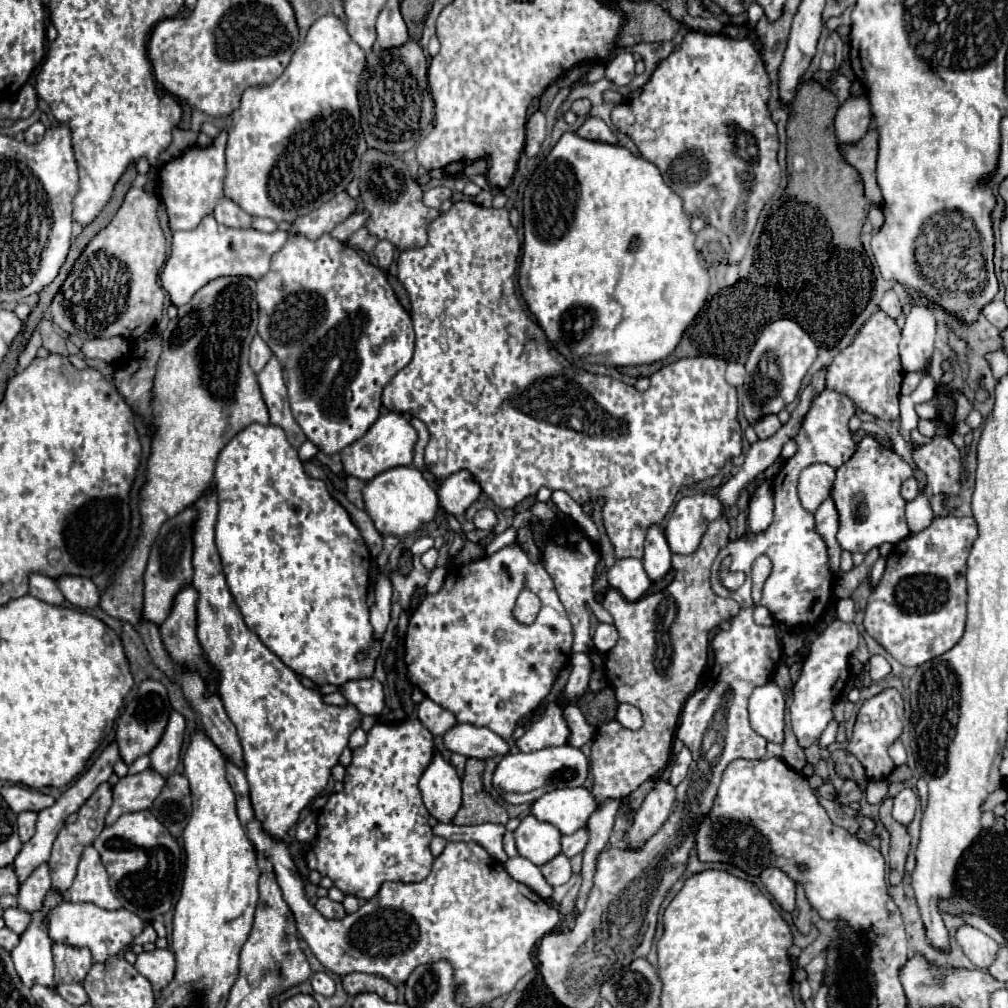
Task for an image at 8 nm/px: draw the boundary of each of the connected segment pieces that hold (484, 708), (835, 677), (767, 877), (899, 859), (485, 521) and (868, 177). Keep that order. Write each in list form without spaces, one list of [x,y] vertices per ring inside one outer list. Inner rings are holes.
[[[512,542],[506,548],[490,554],[490,556],[482,556],[482,558],[478,558],[474,562],[468,562],[464,566],[458,566],[458,568],[450,570],[448,576],[446,576],[446,580],[444,580],[444,584],[442,584],[442,588],[436,594],[424,596],[424,600],[420,602],[420,606],[410,616],[410,624],[408,624],[408,630],[406,630],[406,644],[404,644],[404,664],[406,664],[408,680],[412,684],[416,684],[430,700],[434,700],[442,708],[450,710],[454,714],[454,718],[456,718],[456,724],[466,722],[466,724],[474,724],[474,726],[488,726],[492,732],[496,732],[504,740],[510,740],[512,734],[514,734],[514,730],[516,730],[516,726],[518,726],[518,722],[524,716],[528,716],[530,712],[534,712],[540,706],[540,702],[550,694],[550,690],[552,690],[558,674],[564,670],[564,666],[570,662],[570,658],[572,658],[572,626],[570,626],[570,618],[566,614],[566,608],[562,606],[562,602],[560,602],[560,598],[558,598],[558,594],[554,590],[554,582],[546,574],[544,566],[538,564],[538,562],[536,564],[530,562],[528,554],[524,552],[524,548],[518,542]],[[524,586],[530,588],[540,598],[540,602],[542,602],[542,608],[540,608],[540,612],[536,616],[536,622],[532,622],[530,626],[522,626],[522,624],[518,624],[512,618],[514,602],[516,602],[516,598],[518,598],[518,594],[520,594],[520,590]]]
[[[834,620],[812,644],[810,652],[804,660],[802,674],[794,686],[794,700],[790,706],[790,718],[794,734],[802,748],[810,746],[818,740],[818,736],[824,732],[828,722],[832,720],[832,706],[842,694],[846,680],[848,680],[848,656],[858,646],[858,630],[856,624],[844,624],[840,620]]]
[[[766,868],[766,870],[762,870],[760,880],[764,882],[764,886],[768,888],[768,892],[776,898],[776,902],[784,910],[788,910],[788,912],[794,910],[794,890],[796,890],[796,882],[784,870]]]
[[[886,798],[880,804],[880,820],[884,822],[884,826],[890,832],[890,884],[900,884],[902,876],[904,876],[904,864],[906,864],[906,856],[910,850],[910,836],[906,826],[902,826],[900,822],[894,822],[892,814],[892,798]]]
[[[482,508],[474,516],[476,528],[482,528],[482,530],[492,530],[496,526],[496,522],[498,522],[498,516],[496,516],[496,512],[492,508]]]
[[[870,130],[856,146],[848,146],[842,150],[844,158],[860,172],[864,180],[866,198],[880,206],[882,204],[882,190],[876,182],[876,156],[878,156],[878,132]]]

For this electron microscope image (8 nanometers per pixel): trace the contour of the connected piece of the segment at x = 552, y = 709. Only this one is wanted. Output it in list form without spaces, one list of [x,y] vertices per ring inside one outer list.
[[[548,704],[544,716],[534,722],[528,732],[516,740],[516,746],[522,752],[534,752],[534,750],[542,750],[548,746],[562,746],[566,744],[568,738],[568,726],[562,718],[562,710],[558,708],[558,704]]]

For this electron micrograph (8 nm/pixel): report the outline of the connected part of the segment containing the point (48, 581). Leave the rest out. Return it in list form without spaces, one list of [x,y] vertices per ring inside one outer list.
[[[32,574],[30,576],[30,594],[42,602],[60,606],[64,604],[64,596],[56,584],[54,578],[44,576],[44,574]]]

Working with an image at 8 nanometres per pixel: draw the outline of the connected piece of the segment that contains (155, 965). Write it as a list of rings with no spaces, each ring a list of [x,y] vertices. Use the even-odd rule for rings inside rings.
[[[168,948],[142,952],[136,960],[136,970],[152,982],[154,990],[162,990],[174,978],[174,954]]]

